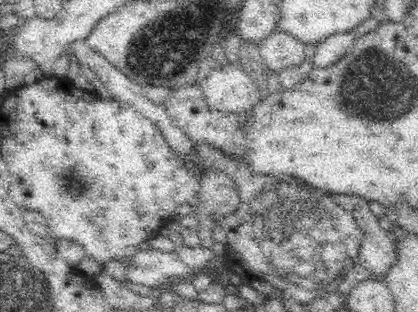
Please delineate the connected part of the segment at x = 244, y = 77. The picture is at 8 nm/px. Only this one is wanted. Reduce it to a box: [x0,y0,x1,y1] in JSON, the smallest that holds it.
[200,62,261,112]

